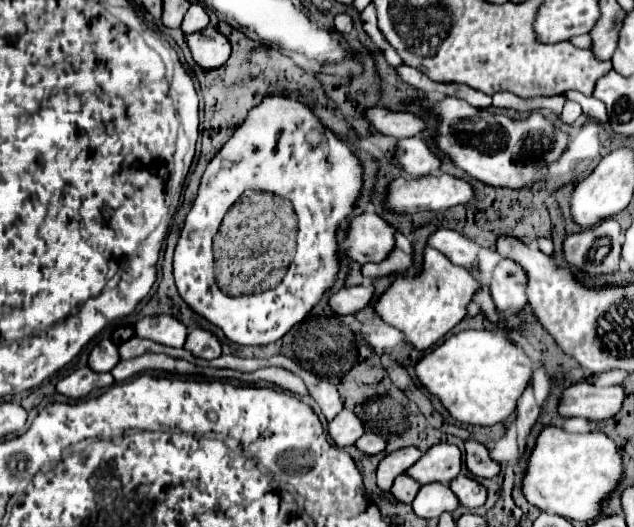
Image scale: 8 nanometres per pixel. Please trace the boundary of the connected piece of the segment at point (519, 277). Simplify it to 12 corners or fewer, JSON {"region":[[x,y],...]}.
{"region":[[512,260],[492,272],[490,294],[500,312],[528,306],[524,272]]}

